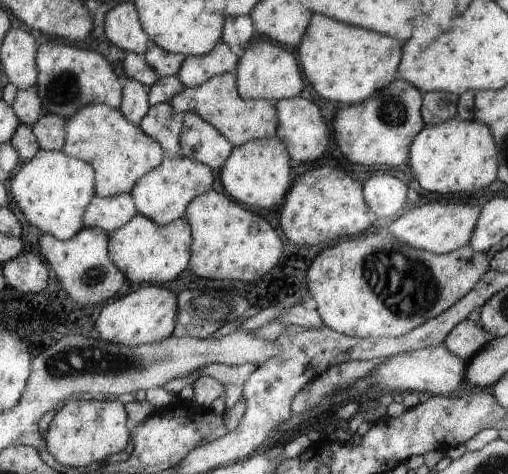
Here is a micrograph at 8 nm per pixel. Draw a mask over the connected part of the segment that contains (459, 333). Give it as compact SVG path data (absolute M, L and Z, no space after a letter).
M464 318L448 333L443 343L454 355L468 362L481 347L492 339L478 322Z

